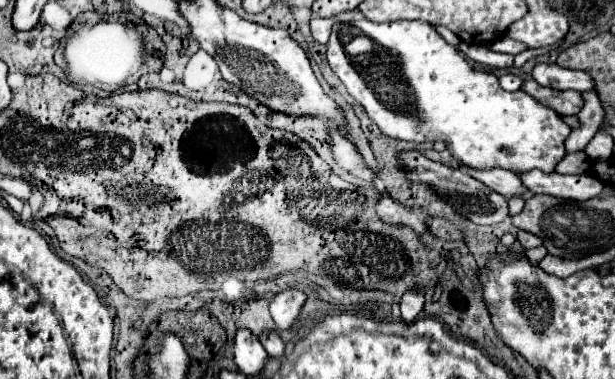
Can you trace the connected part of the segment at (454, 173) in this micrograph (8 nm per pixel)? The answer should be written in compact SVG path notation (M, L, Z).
M402 151L398 155L400 155L402 163L404 163L404 171L406 171L406 177L408 177L410 183L428 185L442 201L450 203L468 221L472 221L476 225L496 225L508 215L506 199L500 193L488 189L484 183L480 183L474 177L470 177L466 171L452 169L452 167L446 167L442 163L430 161L420 151Z

